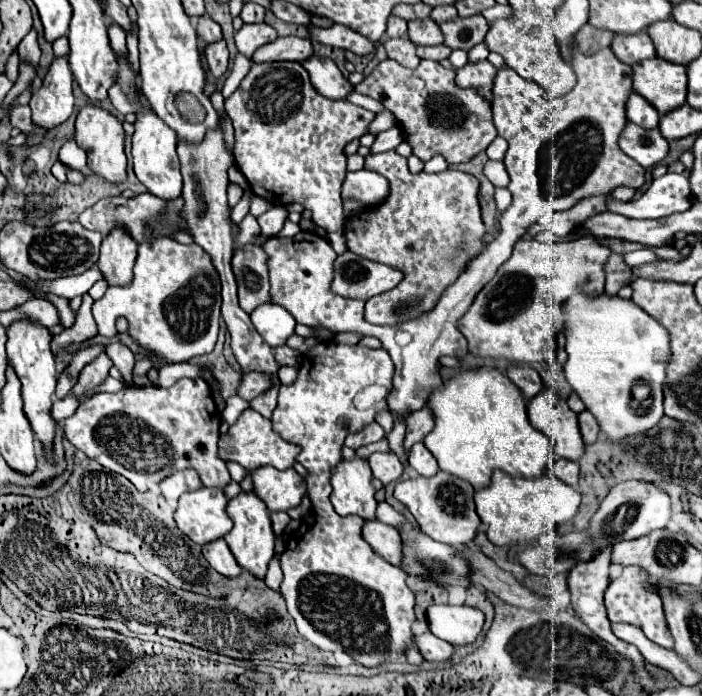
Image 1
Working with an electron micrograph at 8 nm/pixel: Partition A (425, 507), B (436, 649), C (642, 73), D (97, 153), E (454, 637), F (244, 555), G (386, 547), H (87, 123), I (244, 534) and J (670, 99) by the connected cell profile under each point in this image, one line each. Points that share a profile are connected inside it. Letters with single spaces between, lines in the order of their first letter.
A
B
C J
D H
E
F I
G

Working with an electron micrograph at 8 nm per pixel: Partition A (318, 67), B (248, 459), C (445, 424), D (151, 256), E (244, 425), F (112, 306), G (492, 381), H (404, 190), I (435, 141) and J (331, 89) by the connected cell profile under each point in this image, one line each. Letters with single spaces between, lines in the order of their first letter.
A J
B E
C G
D F
H
I

